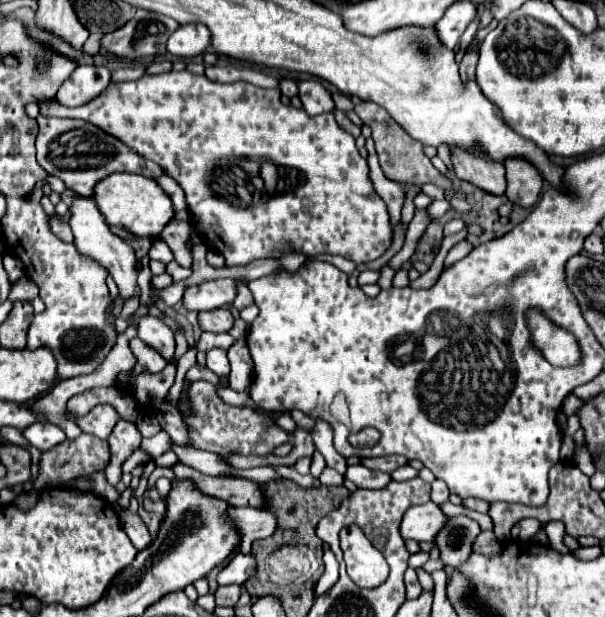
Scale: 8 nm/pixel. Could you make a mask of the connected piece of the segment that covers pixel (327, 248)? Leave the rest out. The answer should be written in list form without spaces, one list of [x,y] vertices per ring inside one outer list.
[[[170,70],[134,82],[110,82],[98,98],[78,108],[62,106],[56,98],[42,98],[38,106],[42,116],[86,120],[162,166],[184,190],[192,228],[204,244],[212,246],[212,252],[224,256],[226,266],[244,266],[258,258],[282,256],[288,250],[308,256],[340,254],[356,262],[370,262],[392,244],[394,224],[374,190],[368,162],[358,154],[354,138],[336,124],[332,112],[308,116],[304,110],[282,104],[278,90],[258,88],[250,82],[216,84],[188,70]]]

